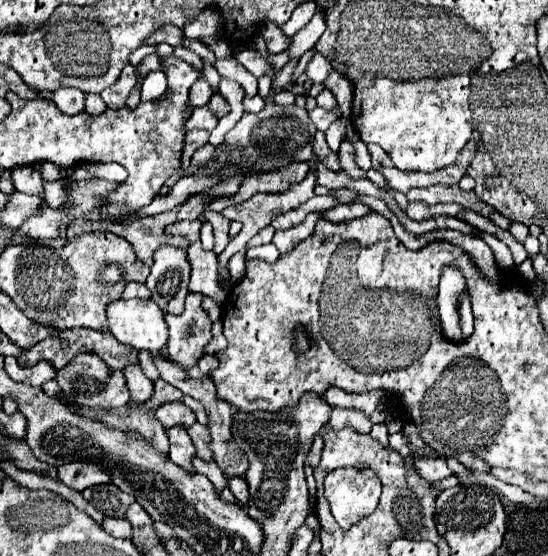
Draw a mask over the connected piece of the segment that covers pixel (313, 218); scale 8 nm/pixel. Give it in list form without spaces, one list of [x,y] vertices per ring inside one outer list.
[[[312,212],[308,214],[304,222],[298,224],[296,228],[276,231],[272,243],[278,248],[280,254],[288,254],[298,242],[302,242],[308,234],[312,234],[312,228],[314,228],[314,224],[318,222],[320,214],[320,212]]]

